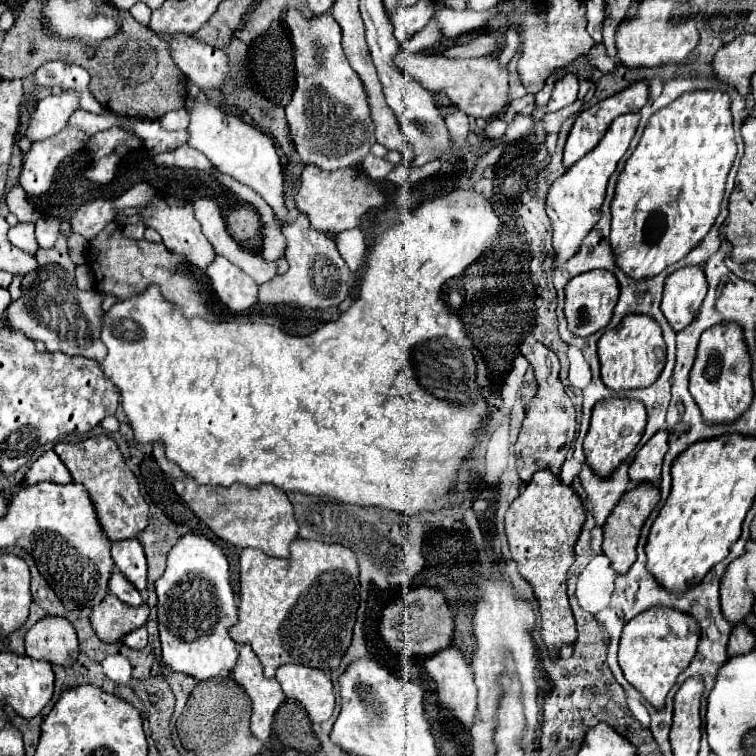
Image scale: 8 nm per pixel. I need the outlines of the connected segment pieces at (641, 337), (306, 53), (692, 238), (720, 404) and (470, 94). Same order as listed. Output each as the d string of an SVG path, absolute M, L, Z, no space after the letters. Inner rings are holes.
M642 313L626 315L618 327L606 331L600 337L598 357L602 365L602 381L608 389L622 391L622 389L650 387L650 383L658 379L666 363L666 343L658 321Z
M288 9L282 17L292 33L296 89L286 107L286 119L296 153L306 165L336 171L362 161L374 139L374 121L368 93L358 73L350 67L342 51L342 29L332 15L304 17L298 9Z
M722 89L688 91L650 117L638 147L618 177L612 201L610 243L616 253L618 267L630 277L642 279L658 275L662 269L690 253L714 225L724 197L724 183L736 157L732 121L732 99Z
M718 323L702 333L690 373L690 393L708 423L734 421L742 411L746 411L746 407L750 407L754 397L750 367L752 361L744 341L744 331L738 323Z
M400 51L396 55L398 69L418 81L428 91L444 91L450 101L472 115L474 119L482 117L488 119L494 113L500 113L506 105L506 93L508 93L508 71L500 69L498 57L478 57L478 59L446 59L436 55L406 55L406 51Z

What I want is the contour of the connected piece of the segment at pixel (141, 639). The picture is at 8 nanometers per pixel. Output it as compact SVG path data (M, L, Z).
M140 627L132 633L128 633L124 639L122 639L128 647L132 649L144 649L146 647L146 641L148 641L148 633L146 633L146 627Z

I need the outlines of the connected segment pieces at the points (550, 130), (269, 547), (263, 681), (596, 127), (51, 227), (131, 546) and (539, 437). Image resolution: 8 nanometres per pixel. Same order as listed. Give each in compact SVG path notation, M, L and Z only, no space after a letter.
M576 101L574 105L570 105L570 107L566 107L566 109L558 111L558 113L548 113L548 115L544 117L544 127L546 127L546 141L544 141L544 145L546 145L546 149L548 149L550 155L552 155L554 149L556 149L556 139L558 139L560 125L562 125L568 117L572 117L578 109L580 109L580 101Z
M158 443L154 445L154 459L158 461L160 469L172 479L176 493L216 537L240 549L254 547L272 557L288 557L288 547L298 537L298 523L294 519L292 503L288 501L284 491L274 485L246 487L234 483L234 487L230 489L198 485L194 483L194 479L184 475L184 471L176 463L166 459L164 447Z
M240 645L240 657L232 669L232 677L246 689L246 695L252 699L254 709L250 729L254 737L266 741L272 731L272 717L284 701L280 683L276 679L264 677L264 667L250 645Z
M636 81L632 85L628 85L626 89L618 91L616 95L592 105L590 109L582 111L578 117L576 117L576 123L568 135L568 141L566 141L566 147L564 147L564 165L566 167L572 167L578 159L582 159L584 155L588 155L596 145L598 141L604 137L606 129L610 127L610 123L618 117L618 115L624 115L624 113L630 113L630 111L640 111L648 101L648 83L646 81Z
M41 217L35 223L35 235L39 248L54 245L60 231L61 222L55 217Z
M138 539L116 541L112 545L112 559L120 573L138 589L146 589L146 557Z
M542 343L534 345L532 353L526 355L530 361L536 381L538 381L538 393L530 401L526 409L526 419L520 429L520 437L516 441L516 459L518 459L518 473L524 483L530 483L532 475L540 469L550 469L554 475L560 475L562 465L566 461L566 453L570 451L574 439L576 439L576 413L570 397L564 393L564 385L558 379L558 357L554 351L544 347Z

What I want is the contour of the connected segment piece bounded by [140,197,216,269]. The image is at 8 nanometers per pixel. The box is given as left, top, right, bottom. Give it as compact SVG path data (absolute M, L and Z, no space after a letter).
M154 197L146 207L142 207L140 215L144 217L144 223L148 227L156 229L162 235L164 245L168 247L168 251L172 251L176 255L184 255L198 269L206 269L214 261L214 257L216 257L214 247L210 245L210 241L204 241L204 235L200 231L200 223L196 221L194 209L192 209L190 203L186 203L182 199L174 201L174 197L168 197L168 199Z

